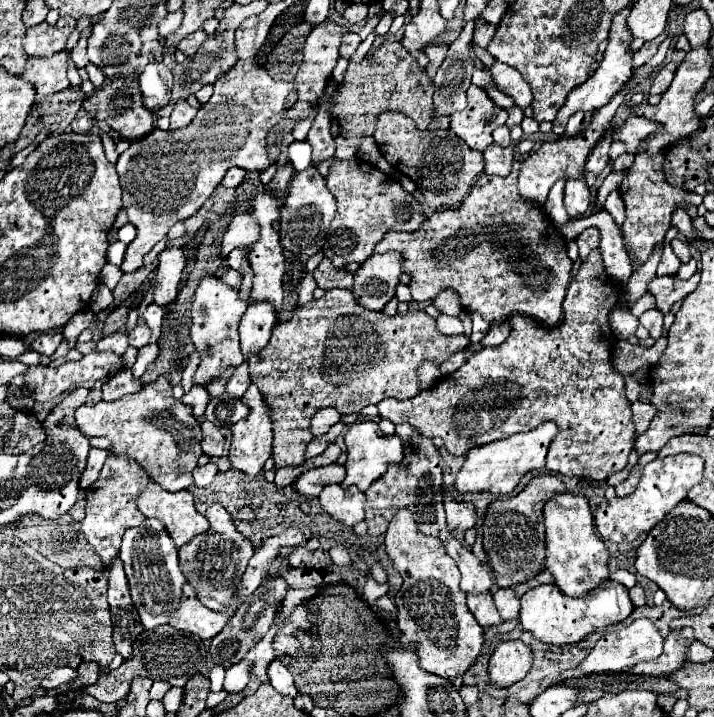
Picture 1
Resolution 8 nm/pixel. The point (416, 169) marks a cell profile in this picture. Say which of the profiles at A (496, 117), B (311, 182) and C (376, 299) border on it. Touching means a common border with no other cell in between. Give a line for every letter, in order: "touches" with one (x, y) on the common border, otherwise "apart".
A: touches (465, 141)
B: apart
C: apart

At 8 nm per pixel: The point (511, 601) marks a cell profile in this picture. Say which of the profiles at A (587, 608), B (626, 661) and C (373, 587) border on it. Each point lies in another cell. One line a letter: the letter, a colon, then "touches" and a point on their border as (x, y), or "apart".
A: touches (519, 608)
B: apart
C: apart

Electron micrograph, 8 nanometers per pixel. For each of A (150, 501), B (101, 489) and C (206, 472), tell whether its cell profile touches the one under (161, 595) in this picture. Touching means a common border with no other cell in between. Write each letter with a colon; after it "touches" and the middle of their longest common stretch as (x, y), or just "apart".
A: touches (165, 530)
B: touches (125, 532)
C: apart

